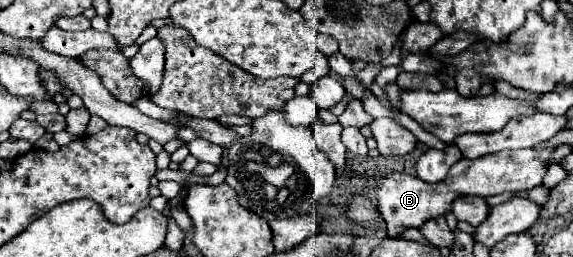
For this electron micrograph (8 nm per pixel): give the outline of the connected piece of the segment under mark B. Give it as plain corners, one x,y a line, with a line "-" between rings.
549,146
549,148
525,148
525,150
501,150
501,152
495,152
495,154
485,154
481,158
461,158
459,162
455,162
451,168
449,168
449,174
445,180
441,182
425,182
417,176
409,176
409,174
399,174
399,172
393,172
381,180
375,180
375,194
377,194
377,202
379,202
379,212
381,216
385,218
387,222
387,234
389,236
399,236
399,232
407,226
411,228
419,228
425,220
429,218
437,218
441,214
447,214
451,210
451,202
457,198
457,196
493,196
493,194
503,194
503,192
519,192
519,190
529,190
529,188
535,188
543,182
543,176
547,174
549,166
553,162
549,162
549,158
555,154
555,148

